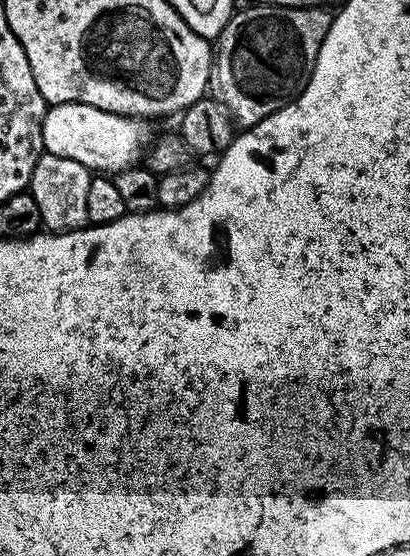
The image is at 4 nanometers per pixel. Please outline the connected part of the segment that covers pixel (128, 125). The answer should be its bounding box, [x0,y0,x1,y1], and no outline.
[41,103,145,174]

